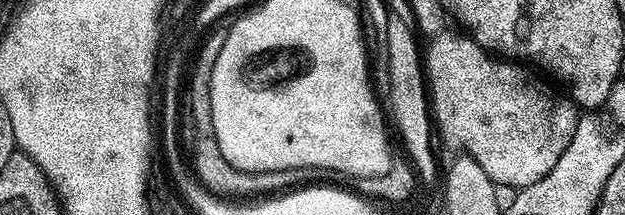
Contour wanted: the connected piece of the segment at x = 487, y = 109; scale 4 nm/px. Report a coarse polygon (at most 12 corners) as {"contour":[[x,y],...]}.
{"contour":[[463,32],[422,57],[440,137],[538,183],[582,113]]}

